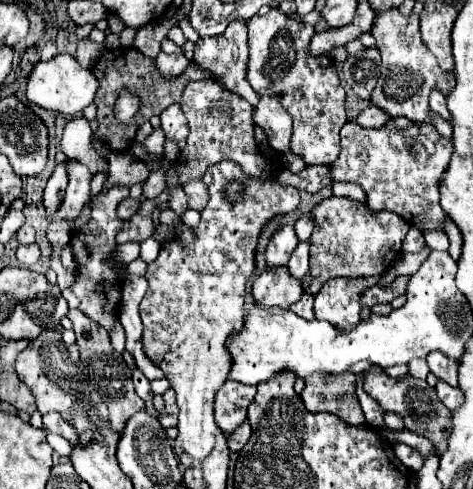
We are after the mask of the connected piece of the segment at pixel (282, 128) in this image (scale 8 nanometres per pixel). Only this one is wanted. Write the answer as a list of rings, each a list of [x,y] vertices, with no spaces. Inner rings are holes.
[[[262,95],[258,107],[254,107],[252,119],[260,125],[268,135],[268,143],[272,149],[288,149],[292,135],[292,119],[286,109],[280,105],[278,97]]]

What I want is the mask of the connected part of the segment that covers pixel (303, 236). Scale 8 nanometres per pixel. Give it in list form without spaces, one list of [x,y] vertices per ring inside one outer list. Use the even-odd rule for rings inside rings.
[[[302,213],[302,217],[294,225],[294,231],[296,231],[298,241],[308,241],[310,239],[312,225],[314,225],[314,221],[310,221],[310,213]]]

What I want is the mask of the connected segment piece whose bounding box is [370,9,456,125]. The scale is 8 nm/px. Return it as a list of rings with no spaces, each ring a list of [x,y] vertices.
[[[398,9],[376,11],[370,33],[382,53],[382,73],[370,95],[370,103],[388,117],[408,117],[416,123],[432,125],[428,97],[434,89],[448,97],[456,85],[456,75],[454,71],[442,71],[436,57],[422,45],[422,39],[418,37],[418,17],[414,13],[402,15]]]

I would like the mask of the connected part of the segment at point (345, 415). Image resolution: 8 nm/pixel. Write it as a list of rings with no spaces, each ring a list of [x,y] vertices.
[[[350,371],[338,373],[338,375],[314,373],[314,375],[308,375],[304,379],[304,383],[306,383],[306,387],[300,393],[300,397],[310,413],[332,413],[336,417],[342,417],[342,421],[346,421],[350,425],[364,423],[364,413],[360,409],[358,397],[356,397],[356,375],[354,373],[350,373]]]

